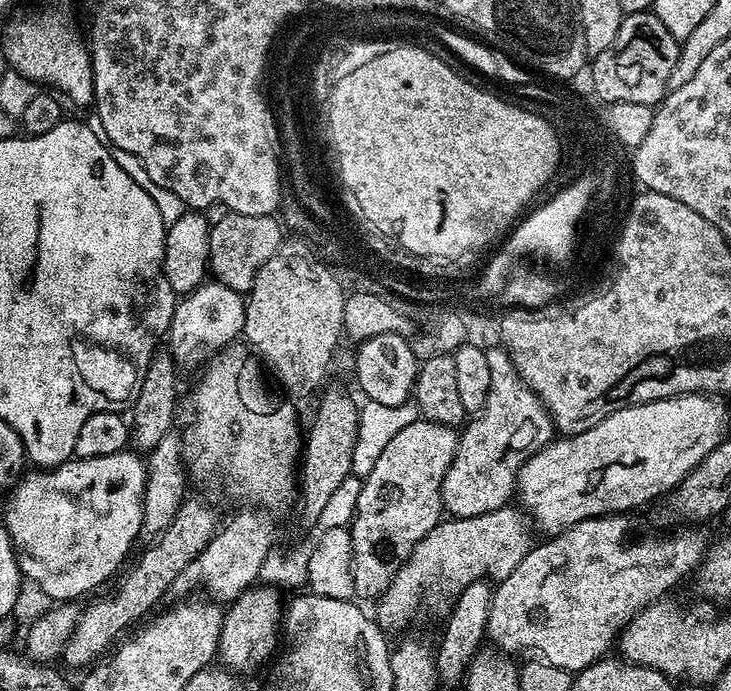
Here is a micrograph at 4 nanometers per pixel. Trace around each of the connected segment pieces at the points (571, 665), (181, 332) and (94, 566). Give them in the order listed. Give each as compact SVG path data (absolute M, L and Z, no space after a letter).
M613 514L610 516L599 516L598 518L590 518L578 522L574 526L570 526L564 532L555 533L545 544L537 543L529 548L526 558L522 558L522 562L518 562L518 566L514 566L514 570L510 570L510 574L505 580L499 581L495 585L492 593L492 605L488 611L488 629L486 636L489 641L493 640L495 647L505 654L513 654L512 652L532 652L537 657L543 659L545 664L553 664L559 668L564 668L573 674L581 672L583 668L588 668L596 663L597 660L605 659L609 655L608 647L613 647L614 641L624 631L624 627L636 617L643 608L649 608L650 605L663 601L664 596L671 590L675 584L680 584L684 579L691 577L699 568L701 560L704 559L709 547L710 540L707 540L700 528L696 526L680 526L677 532L672 532L669 536L644 536L641 540L632 540L627 544L624 541L624 535L628 532L629 517L624 514Z
M212 278L194 291L181 295L166 333L166 347L181 369L192 368L202 360L215 357L235 336L244 331L245 297L230 286Z
M125 450L118 454L106 454L98 458L73 458L67 460L65 464L59 464L56 468L32 471L34 472L25 471L16 481L15 488L7 493L8 505L4 508L3 527L8 530L8 537L12 540L12 548L16 551L16 560L20 564L20 571L25 581L33 580L34 583L40 584L41 590L52 599L52 602L79 601L81 599L79 596L83 592L94 591L99 584L106 583L112 575L115 577L121 571L120 563L127 558L128 551L131 550L136 538L141 537L144 526L144 487L148 469L145 461L135 451Z

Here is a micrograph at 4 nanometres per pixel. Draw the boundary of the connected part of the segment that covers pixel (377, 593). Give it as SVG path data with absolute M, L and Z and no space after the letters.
M418 418L390 438L374 470L363 477L350 525L354 590L361 601L383 596L414 546L440 523L442 482L454 462L457 439L456 428Z

